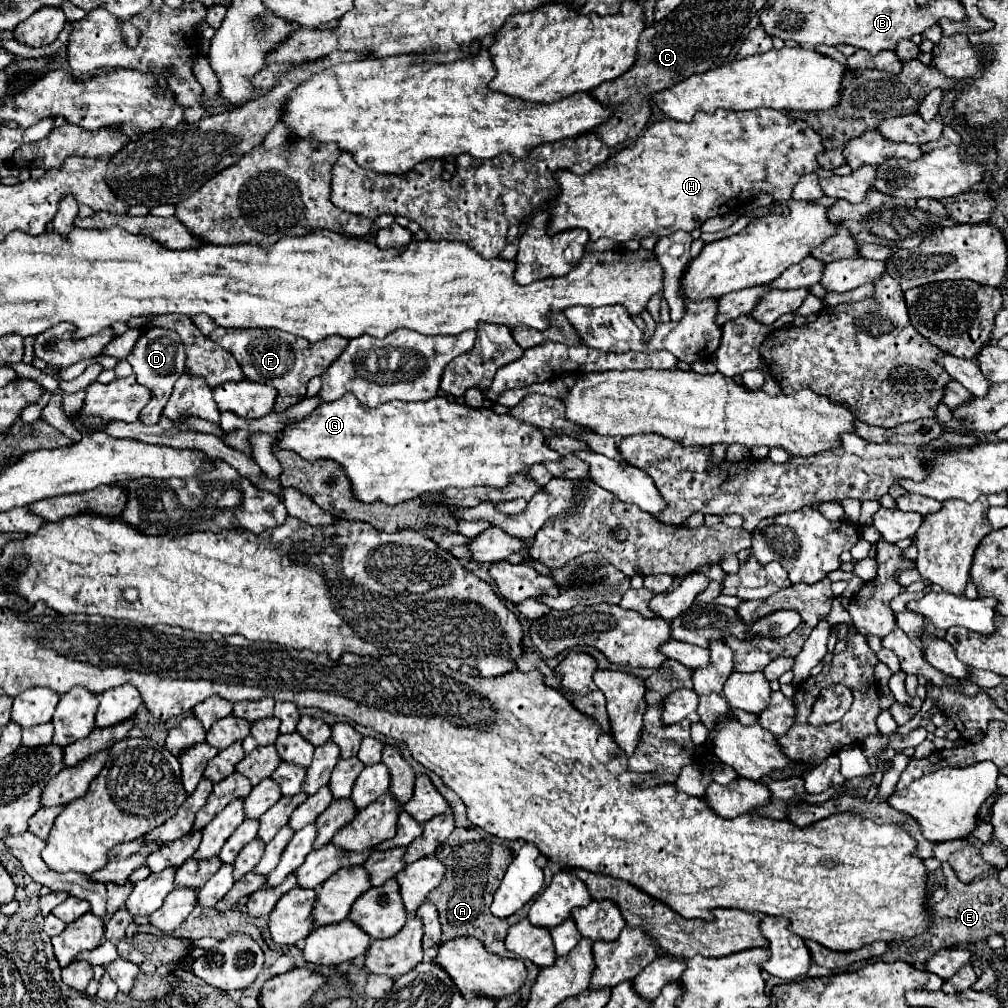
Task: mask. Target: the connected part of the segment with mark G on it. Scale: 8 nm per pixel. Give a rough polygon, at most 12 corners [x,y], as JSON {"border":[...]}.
{"border":[[352,393],[278,447],[358,501],[502,489],[560,461],[538,427],[434,397]]}

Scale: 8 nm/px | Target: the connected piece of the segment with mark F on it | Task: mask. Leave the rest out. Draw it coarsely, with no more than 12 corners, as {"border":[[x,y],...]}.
{"border":[[228,329],[248,381],[272,385],[274,413],[344,351],[344,337],[310,343],[274,329]]}

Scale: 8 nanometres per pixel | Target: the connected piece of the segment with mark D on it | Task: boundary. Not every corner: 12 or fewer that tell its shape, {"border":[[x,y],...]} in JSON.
{"border":[[150,329],[126,357],[152,391],[140,411],[156,425],[176,379],[184,343],[176,331]]}

